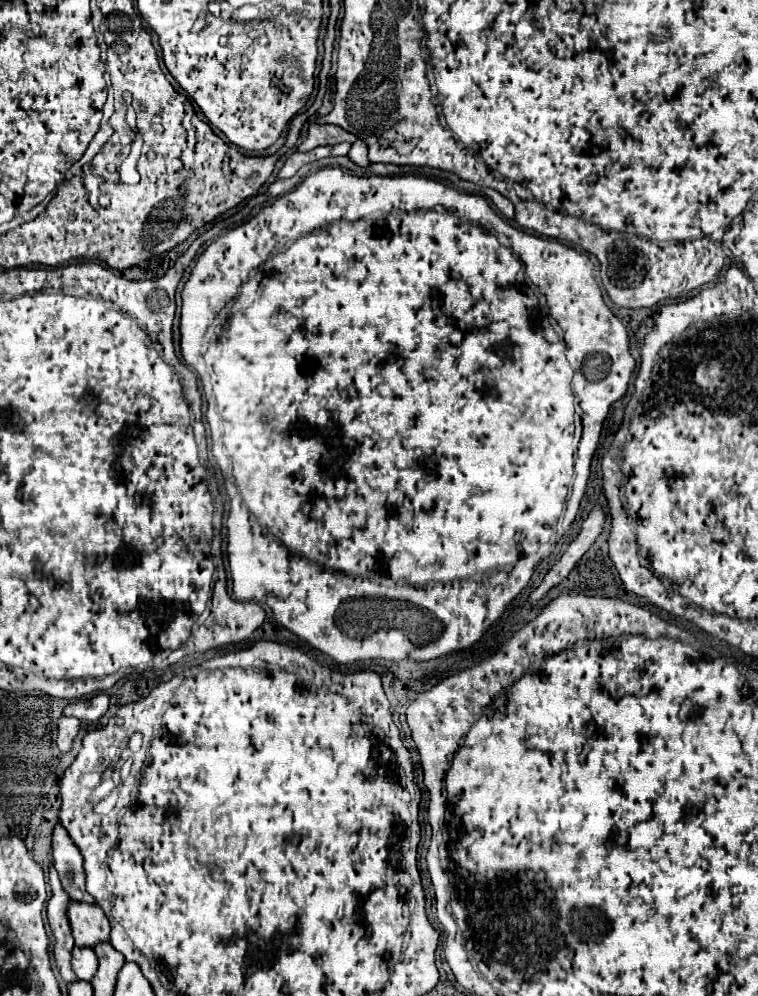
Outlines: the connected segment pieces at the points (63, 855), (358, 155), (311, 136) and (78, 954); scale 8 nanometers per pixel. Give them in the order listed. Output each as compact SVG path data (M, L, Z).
M57 824L53 830L53 862L69 898L79 902L93 902L93 896L85 890L83 856L79 848L71 844L67 830L61 824Z
M357 140L351 150L349 150L349 158L353 162L357 162L359 166L369 166L369 158L367 158L367 144L363 144L363 140Z
M311 124L307 138L301 142L299 150L309 152L321 144L339 144L339 142L355 142L357 136L335 126L335 124Z
M75 946L71 952L71 966L79 980L91 980L97 970L97 956L91 948L79 948Z

